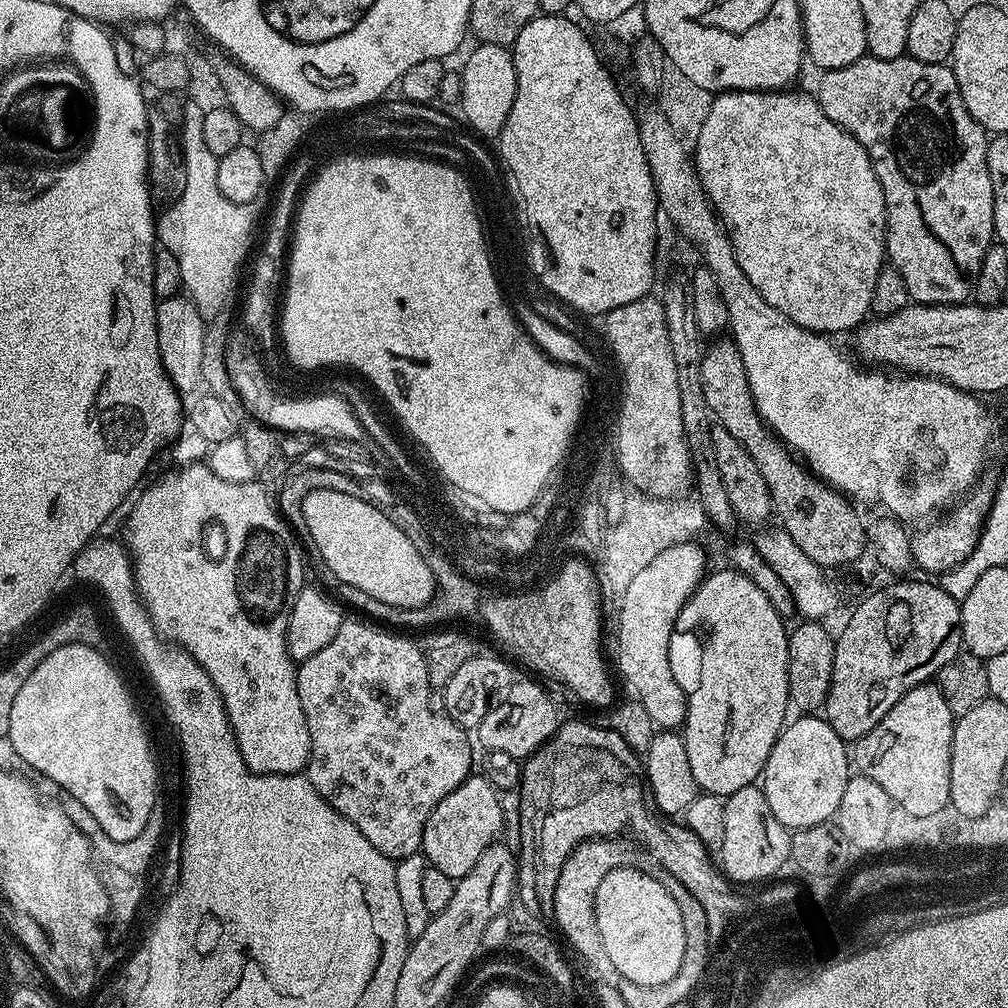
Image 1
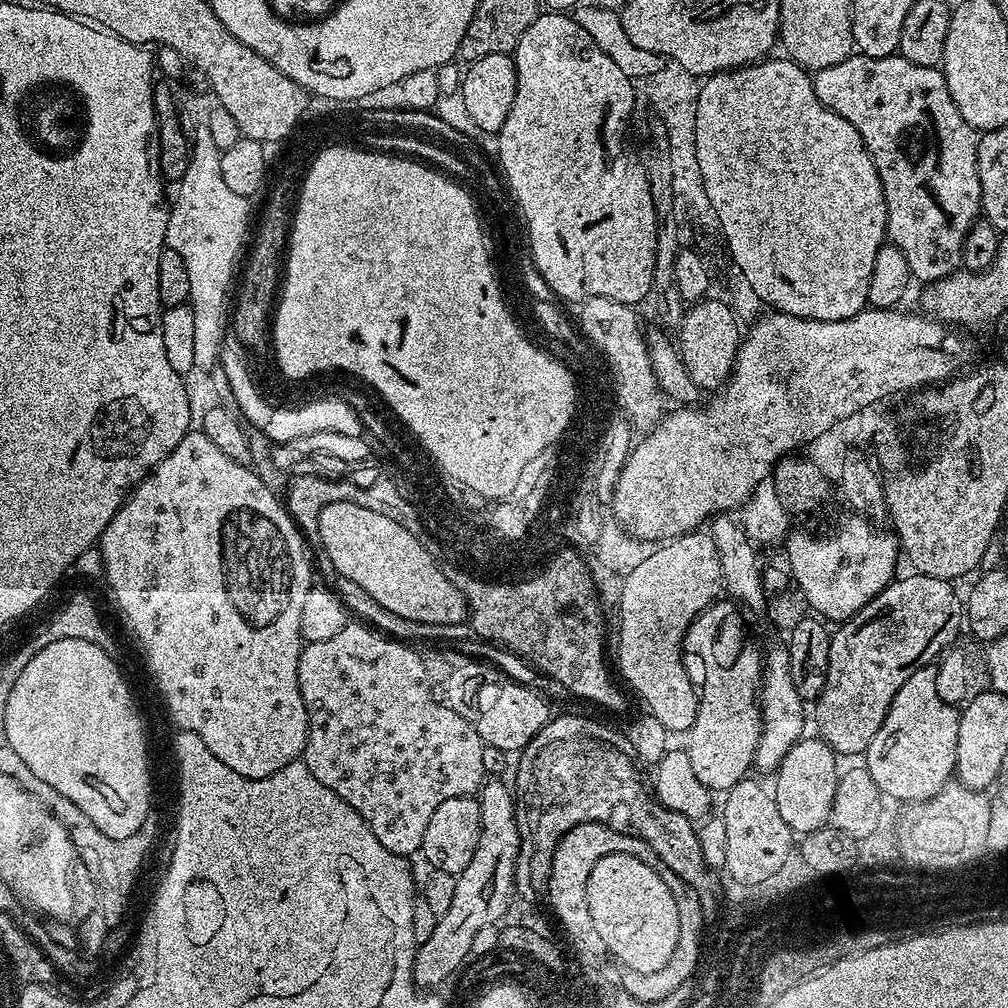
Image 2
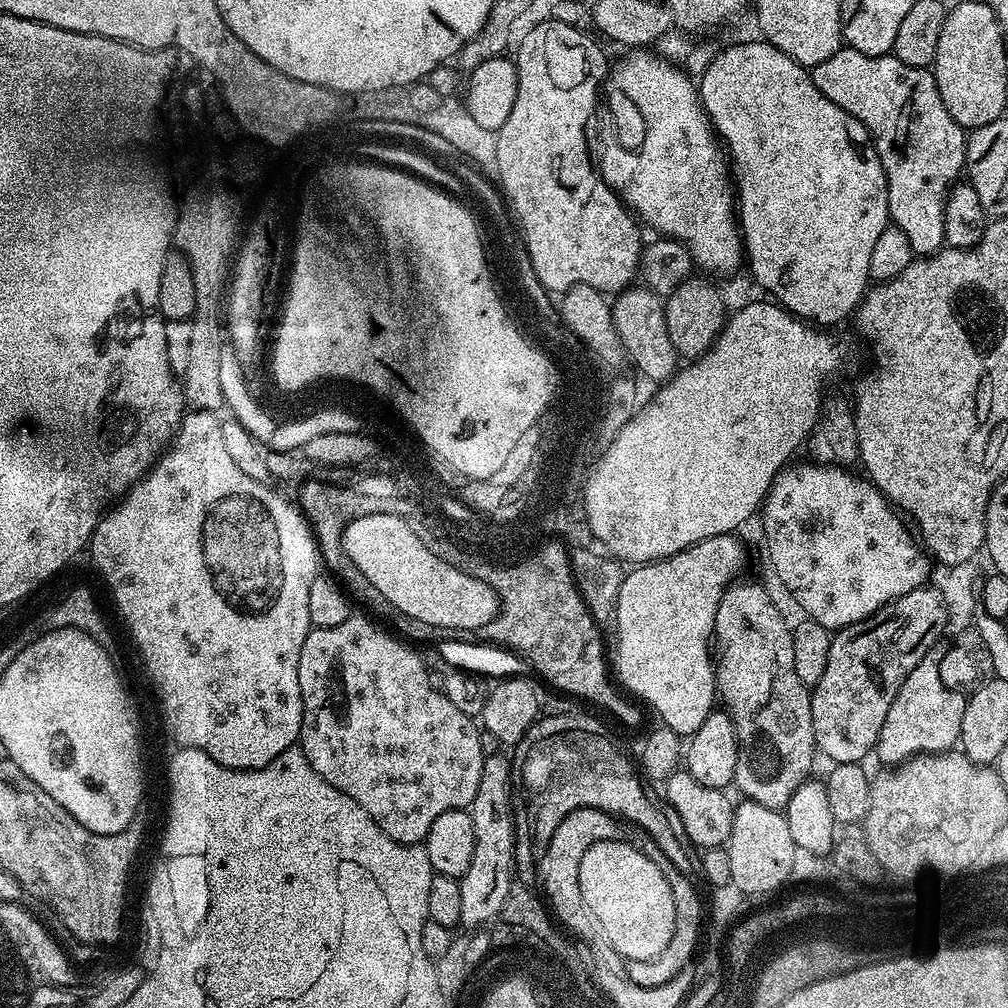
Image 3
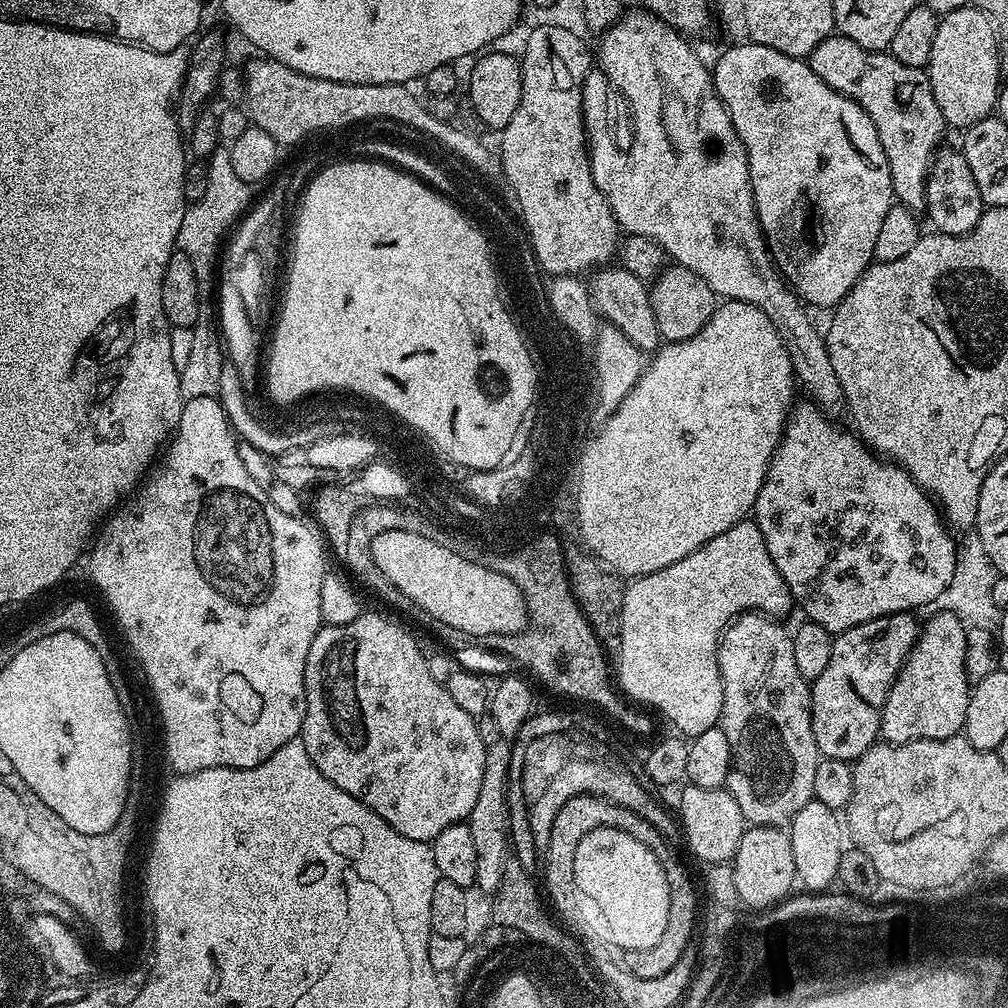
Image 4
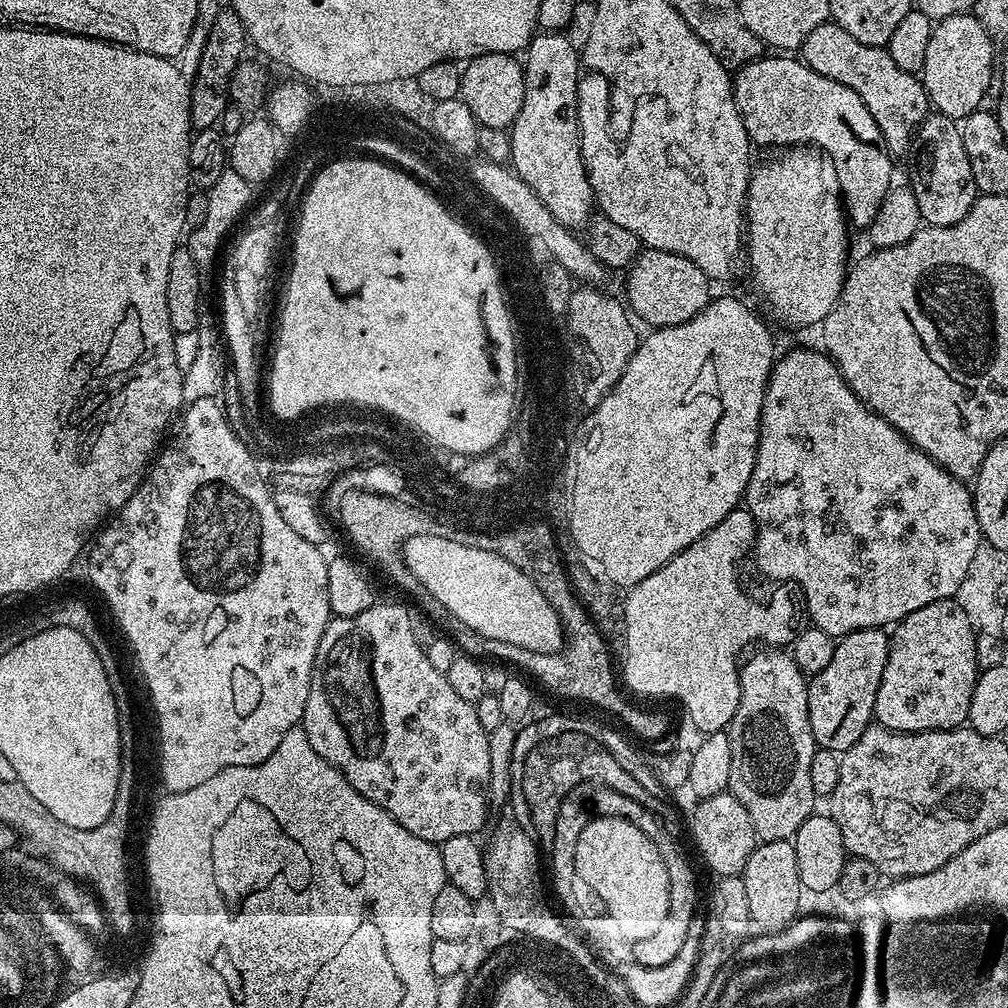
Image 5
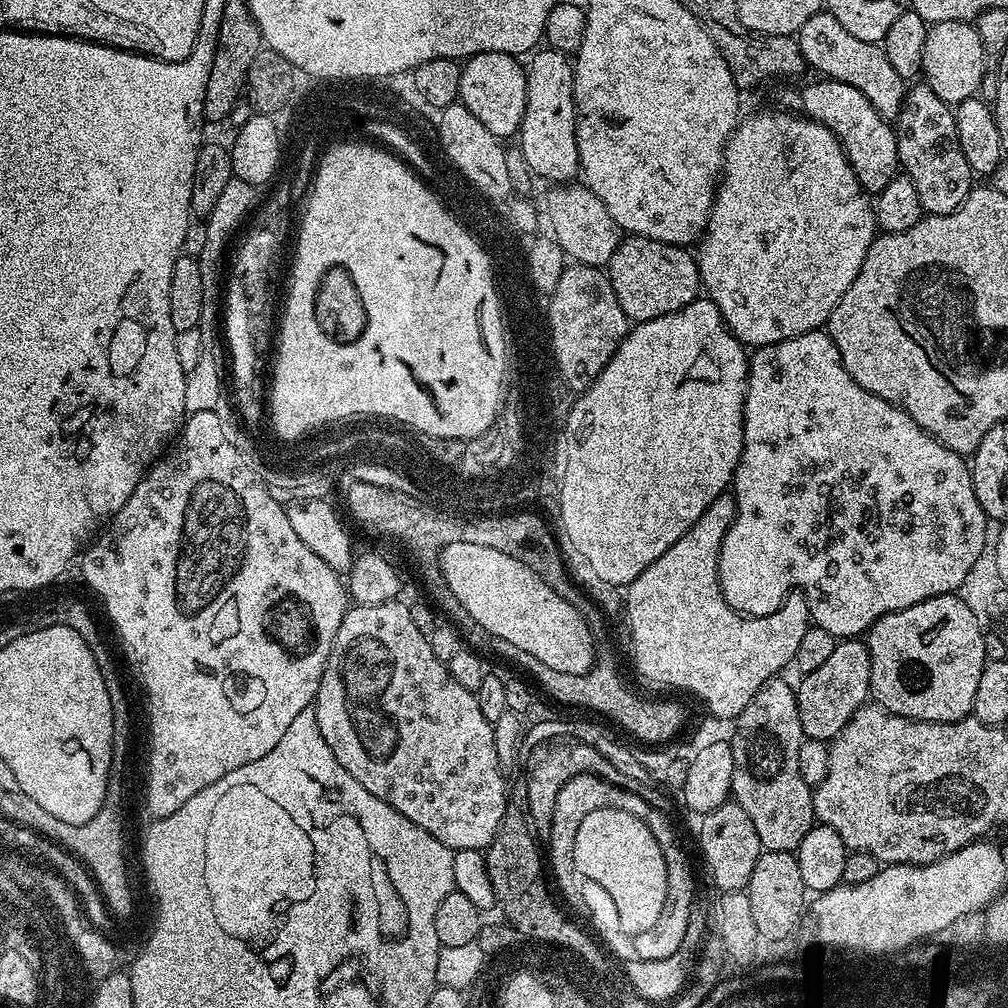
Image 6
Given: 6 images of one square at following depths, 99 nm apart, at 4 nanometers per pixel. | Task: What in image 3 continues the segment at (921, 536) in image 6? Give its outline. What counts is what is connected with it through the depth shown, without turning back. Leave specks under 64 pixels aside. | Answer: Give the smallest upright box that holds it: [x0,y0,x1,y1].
[763,463,930,630]

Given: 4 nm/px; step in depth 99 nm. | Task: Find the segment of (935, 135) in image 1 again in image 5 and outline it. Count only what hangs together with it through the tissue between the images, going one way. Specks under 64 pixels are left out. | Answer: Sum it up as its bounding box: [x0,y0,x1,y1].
[798,22,930,158]

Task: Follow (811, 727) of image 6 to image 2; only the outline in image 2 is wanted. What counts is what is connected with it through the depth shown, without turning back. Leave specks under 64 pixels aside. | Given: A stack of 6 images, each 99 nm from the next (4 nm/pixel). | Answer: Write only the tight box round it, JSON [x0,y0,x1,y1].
[814,575,966,757]

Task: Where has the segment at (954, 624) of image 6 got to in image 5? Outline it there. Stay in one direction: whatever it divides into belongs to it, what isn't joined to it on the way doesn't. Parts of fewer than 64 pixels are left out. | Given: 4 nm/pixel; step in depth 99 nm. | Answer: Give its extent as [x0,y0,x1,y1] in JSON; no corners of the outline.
[874,598,978,732]

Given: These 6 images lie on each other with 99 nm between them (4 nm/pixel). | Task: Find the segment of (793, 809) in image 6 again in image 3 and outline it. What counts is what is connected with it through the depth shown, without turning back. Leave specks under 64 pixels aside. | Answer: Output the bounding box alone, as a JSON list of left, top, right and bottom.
[715,580,816,809]

